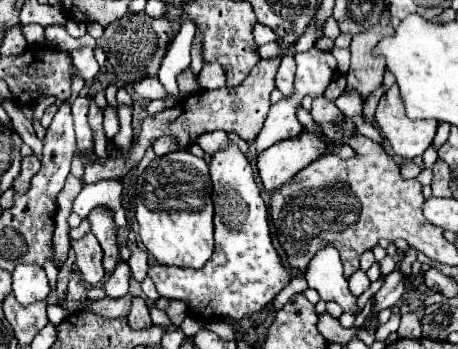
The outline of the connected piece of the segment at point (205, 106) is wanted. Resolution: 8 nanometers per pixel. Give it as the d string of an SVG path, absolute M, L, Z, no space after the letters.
M278 54L276 58L270 60L260 60L254 70L248 74L248 78L238 86L238 88L218 88L218 90L202 90L196 92L188 98L184 98L182 102L178 102L174 108L158 112L154 116L148 116L142 124L142 130L138 136L134 136L132 144L130 144L130 152L128 156L122 154L122 150L118 150L116 158L108 158L104 164L96 162L96 164L88 164L84 158L84 182L86 184L94 184L100 180L120 180L124 178L132 168L138 166L138 162L142 160L146 148L158 138L158 136L174 136L180 140L180 148L188 148L190 144L194 144L202 134L212 132L212 130L234 130L240 138L244 138L246 142L252 142L258 134L258 130L262 128L262 122L268 114L270 108L270 92L276 88L274 86L274 74L278 70L278 62L282 60L282 54Z

